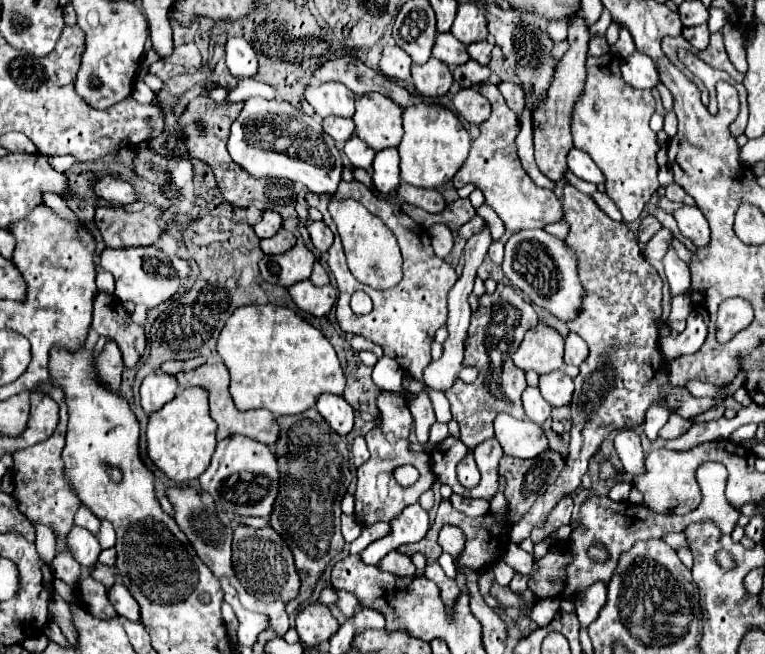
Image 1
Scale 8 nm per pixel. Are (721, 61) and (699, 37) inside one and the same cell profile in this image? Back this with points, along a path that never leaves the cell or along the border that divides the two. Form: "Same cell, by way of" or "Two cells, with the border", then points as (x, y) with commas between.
Two cells, with the border (689, 47), (695, 47), (697, 50), (700, 51), (706, 50), (710, 42), (710, 33)

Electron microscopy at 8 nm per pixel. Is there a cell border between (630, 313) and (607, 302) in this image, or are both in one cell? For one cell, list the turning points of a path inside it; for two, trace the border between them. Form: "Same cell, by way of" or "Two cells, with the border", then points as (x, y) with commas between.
Same cell, by way of (618, 308)

